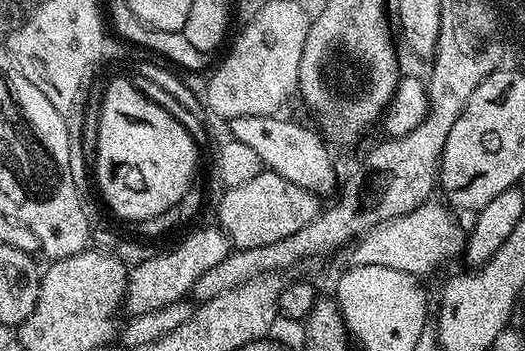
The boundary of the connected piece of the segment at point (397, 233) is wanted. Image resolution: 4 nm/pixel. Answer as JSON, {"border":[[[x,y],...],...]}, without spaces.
{"border":[[[444,204],[420,205],[415,211],[393,219],[367,231],[348,246],[350,266],[359,267],[391,267],[391,271],[403,271],[424,278],[424,273],[440,267],[444,261],[460,254],[465,248],[466,230],[448,213],[450,210]]]}

